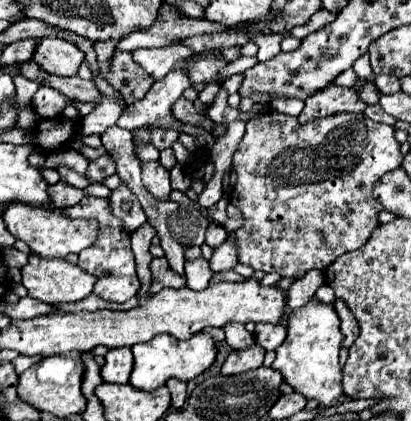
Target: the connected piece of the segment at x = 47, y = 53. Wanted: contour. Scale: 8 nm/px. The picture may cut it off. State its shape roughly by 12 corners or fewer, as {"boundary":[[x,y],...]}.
{"boundary":[[43,38],[33,62],[75,76],[85,54],[61,38]]}

